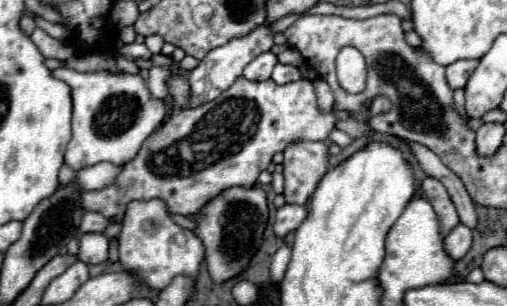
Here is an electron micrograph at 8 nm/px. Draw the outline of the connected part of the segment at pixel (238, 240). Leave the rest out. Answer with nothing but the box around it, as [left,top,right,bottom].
[196,187,268,283]

